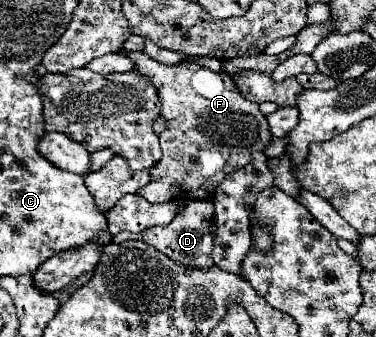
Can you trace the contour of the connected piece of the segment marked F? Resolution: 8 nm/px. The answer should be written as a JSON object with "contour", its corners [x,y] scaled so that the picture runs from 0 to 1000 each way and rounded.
{"contour":[[[322,148],[322,160],[343,166],[359,190],[359,208],[386,226],[412,261],[418,285],[428,297],[428,332],[423,344],[439,350],[439,392],[423,404],[434,463],[428,475],[402,499],[402,540],[364,570],[391,599],[449,599],[449,593],[556,593],[577,546],[609,516],[614,504],[636,504],[668,481],[668,451],[705,445],[705,433],[721,415],[710,350],[689,332],[689,315],[678,303],[652,297],[630,255],[620,249],[614,226],[598,214],[561,214],[519,184],[476,184],[460,196],[412,184],[386,154],[343,154]]]}

